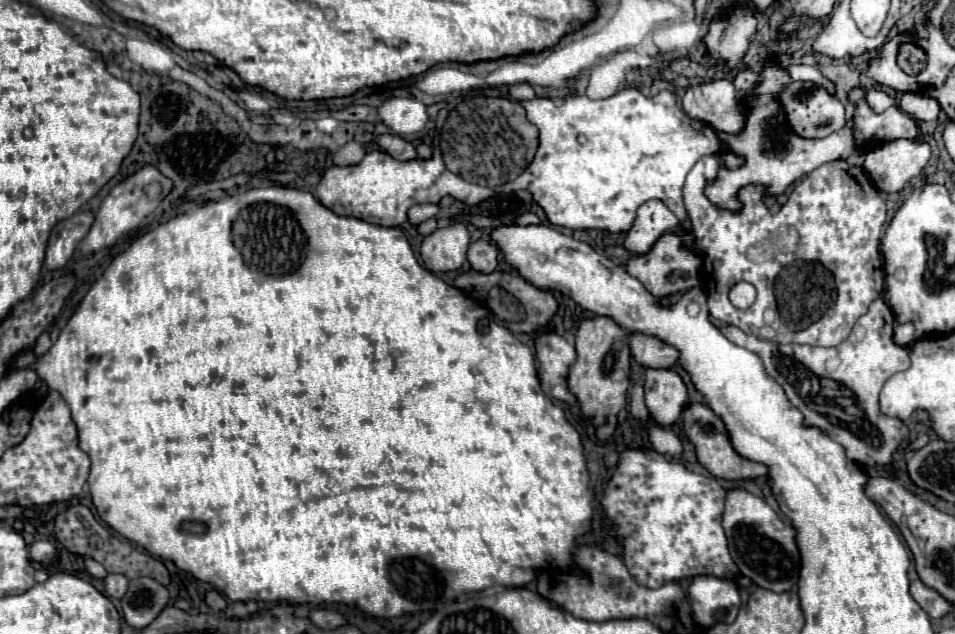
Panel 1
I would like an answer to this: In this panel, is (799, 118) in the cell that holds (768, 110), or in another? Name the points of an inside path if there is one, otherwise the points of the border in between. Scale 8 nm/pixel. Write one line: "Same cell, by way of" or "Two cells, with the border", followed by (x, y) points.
Two cells, with the border (780, 93), (777, 101), (780, 102), (780, 106), (784, 107), (784, 114), (787, 114), (788, 124), (797, 135), (804, 137)

